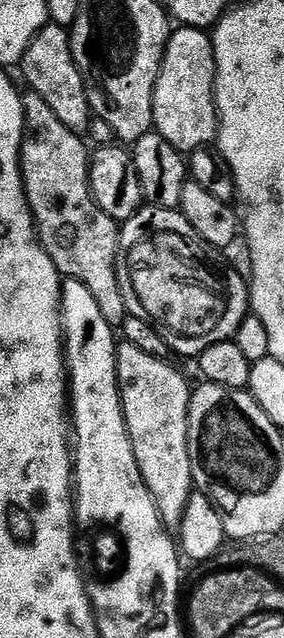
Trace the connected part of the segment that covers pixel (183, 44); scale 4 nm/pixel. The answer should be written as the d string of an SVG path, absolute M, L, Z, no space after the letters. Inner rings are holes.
M179 26L166 43L166 52L162 58L162 68L158 74L156 89L154 90L154 125L157 134L164 136L176 150L183 153L198 151L201 147L210 147L218 138L218 107L214 104L214 40L201 27Z

